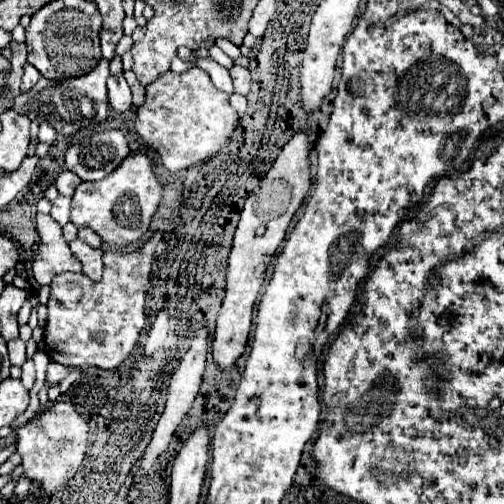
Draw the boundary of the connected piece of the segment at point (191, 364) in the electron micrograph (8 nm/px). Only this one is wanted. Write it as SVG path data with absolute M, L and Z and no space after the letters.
M200 327L200 329L194 333L194 337L192 337L192 347L186 351L186 355L184 355L182 361L180 361L180 367L174 371L174 375L172 375L172 389L168 391L168 401L166 401L164 415L160 417L158 427L154 429L154 435L152 435L152 439L150 439L150 445L148 445L146 453L142 455L142 463L144 463L144 465L140 467L140 471L138 471L138 475L136 475L136 483L148 473L148 469L150 469L152 463L154 463L154 459L156 459L162 451L168 449L168 443L170 443L170 439L172 439L176 427L180 425L180 421L184 419L184 415L190 411L190 407L192 407L192 403L194 403L194 397L198 395L200 383L202 383L202 373L204 373L206 353L208 353L208 339L210 339L208 329L206 329L206 327Z

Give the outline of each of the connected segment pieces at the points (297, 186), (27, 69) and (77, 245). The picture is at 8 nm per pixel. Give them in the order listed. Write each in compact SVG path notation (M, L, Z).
M296 131L292 139L282 147L280 155L276 157L274 165L266 173L266 177L260 181L258 189L250 193L246 199L236 235L234 245L228 261L228 275L226 275L226 297L222 303L222 309L216 319L216 331L214 331L214 361L220 365L220 369L228 369L234 365L234 361L244 353L250 323L252 323L252 307L258 299L260 287L266 277L266 269L284 241L286 229L302 205L306 193L312 189L312 175L310 175L310 133L308 131Z
M26 63L24 65L24 75L22 75L22 91L28 91L36 81L40 79L40 73L38 73L38 69L34 67L34 65L30 65L30 63Z
M74 239L70 243L70 251L80 259L82 263L82 273L88 275L92 281L98 281L102 277L102 249L94 249L88 243Z

